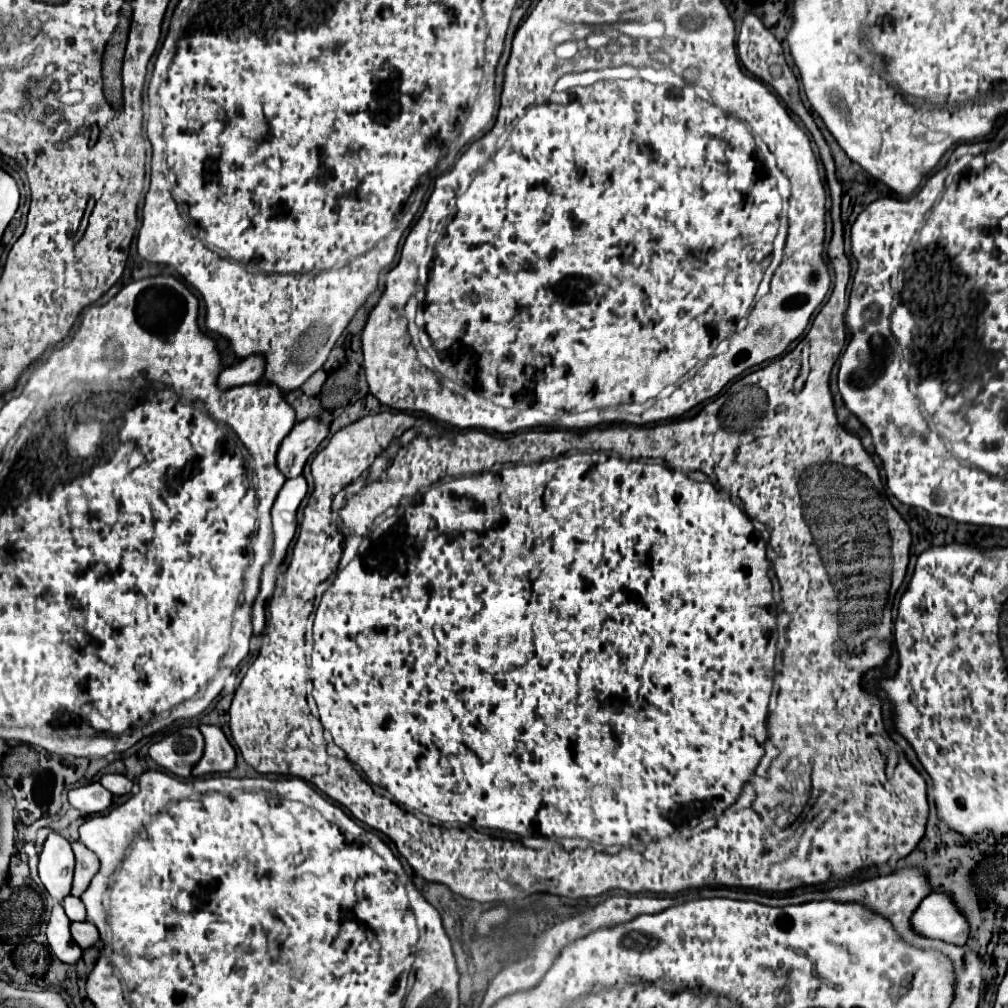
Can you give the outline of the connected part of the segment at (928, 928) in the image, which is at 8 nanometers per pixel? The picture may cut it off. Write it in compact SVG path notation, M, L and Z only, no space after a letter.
M933 892L921 902L921 908L913 914L913 930L951 944L965 944L969 938L965 914L945 892Z

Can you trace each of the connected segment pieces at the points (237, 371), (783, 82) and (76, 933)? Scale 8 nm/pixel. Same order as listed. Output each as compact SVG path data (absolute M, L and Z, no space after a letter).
M249 356L245 360L239 360L231 368L225 368L217 378L217 386L221 390L229 390L229 388L243 386L243 384L255 384L261 380L263 370L265 370L263 358L261 356Z
M747 12L745 18L743 18L743 24L741 24L741 30L739 30L739 38L737 38L737 52L739 52L739 58L743 62L743 66L753 74L757 76L761 82L766 84L771 90L773 88L774 93L780 98L783 98L783 102L789 106L789 110L793 110L803 122L805 126L809 128L809 132L813 134L813 140L821 152L821 160L825 164L825 170L827 170L827 182L829 182L829 188L841 188L841 182L837 180L835 174L835 162L833 162L833 156L831 156L831 150L823 138L823 134L819 132L813 116L807 112L807 108L803 106L801 98L799 98L799 84L797 84L797 78L795 74L791 72L791 68L787 66L785 62L785 54L783 54L783 48L781 44L777 42L777 38L763 26L763 22L759 20L759 16L755 16L753 12Z
M73 922L71 924L71 936L81 948L91 948L99 940L99 932L89 922Z

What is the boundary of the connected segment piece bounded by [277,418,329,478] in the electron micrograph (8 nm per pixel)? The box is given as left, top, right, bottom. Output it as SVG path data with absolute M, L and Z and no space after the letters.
M303 420L295 424L289 436L283 440L277 452L277 468L283 472L285 478L297 478L303 474L303 466L309 458L313 458L327 438L329 426L321 424L319 420Z

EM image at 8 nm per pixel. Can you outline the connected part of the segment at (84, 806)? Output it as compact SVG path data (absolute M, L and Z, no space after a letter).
M91 782L71 790L69 804L77 808L81 814L91 816L91 814L105 812L111 806L111 794L99 782Z

